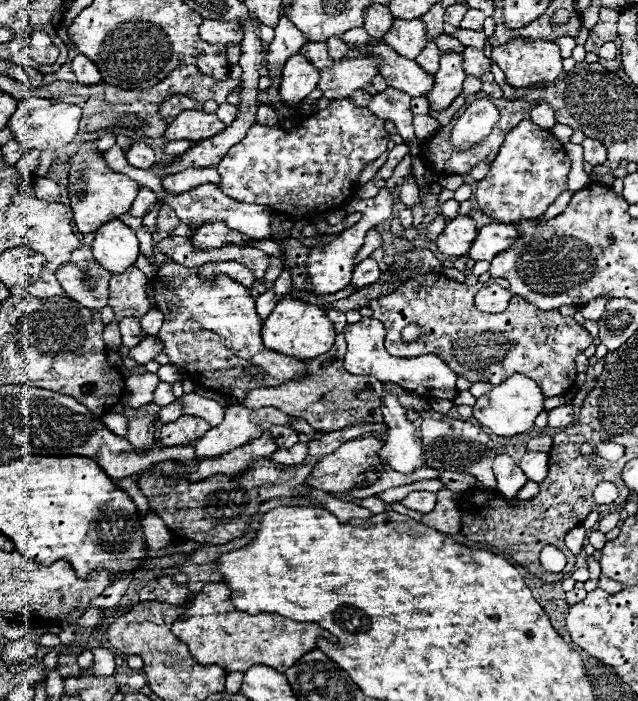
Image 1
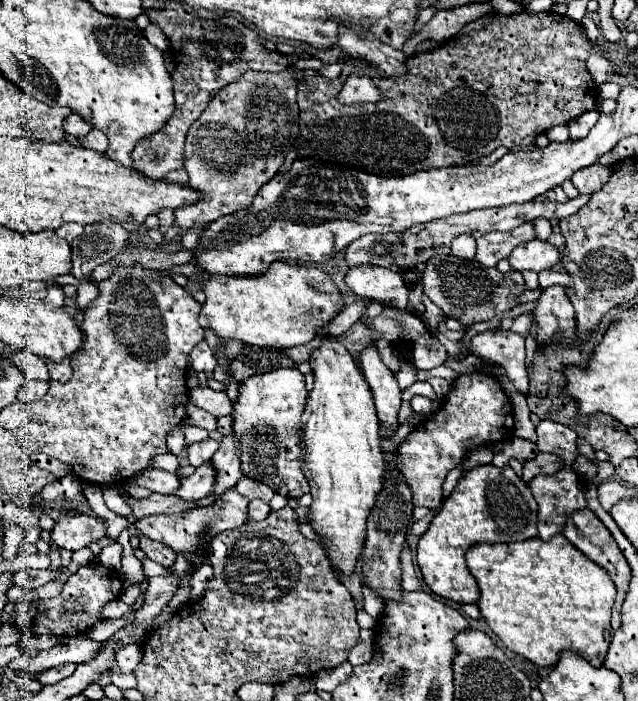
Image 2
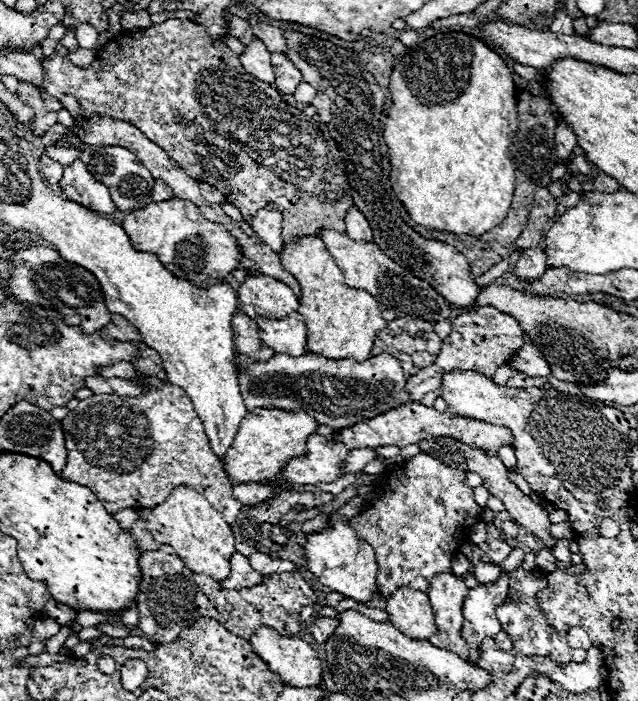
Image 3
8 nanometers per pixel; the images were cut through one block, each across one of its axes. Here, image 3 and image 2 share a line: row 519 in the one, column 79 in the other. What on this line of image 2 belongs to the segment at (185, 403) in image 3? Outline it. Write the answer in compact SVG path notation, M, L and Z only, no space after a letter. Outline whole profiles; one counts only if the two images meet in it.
M74 222L62 224L62 226L56 230L56 234L58 234L60 238L68 240L68 242L72 242L74 238L78 238L82 232L84 232L84 226L82 226L82 224L74 224Z

